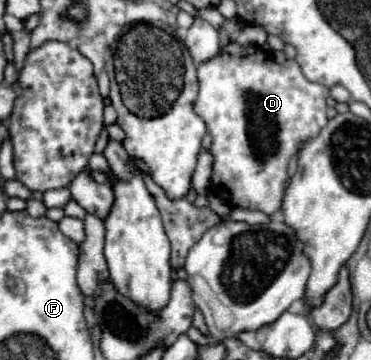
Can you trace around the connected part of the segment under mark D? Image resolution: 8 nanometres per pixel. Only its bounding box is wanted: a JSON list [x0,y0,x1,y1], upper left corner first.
[194,42,328,216]

